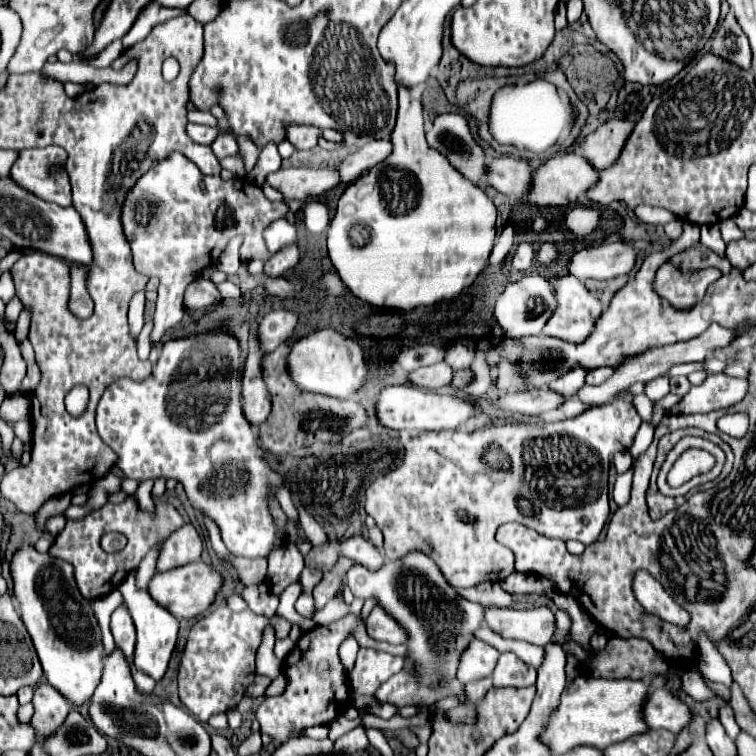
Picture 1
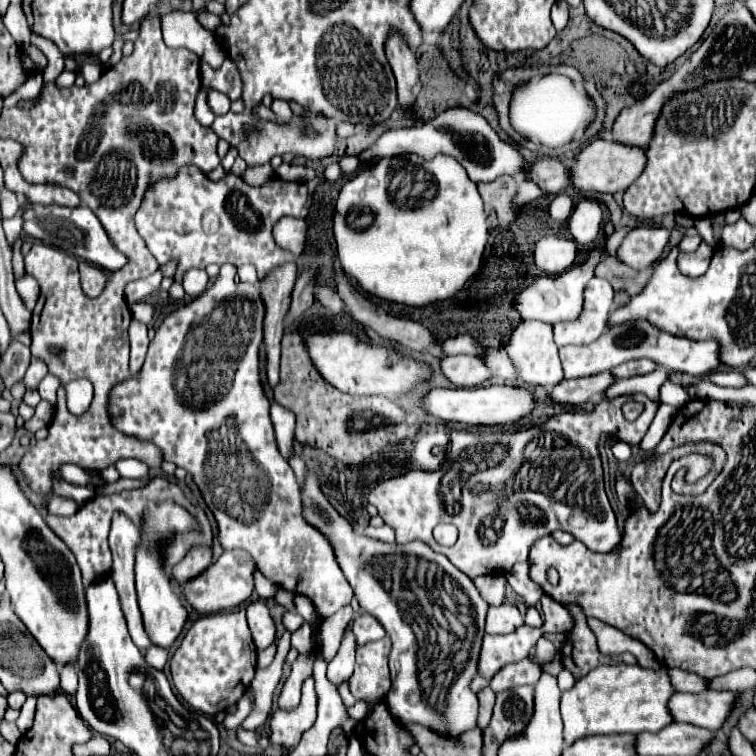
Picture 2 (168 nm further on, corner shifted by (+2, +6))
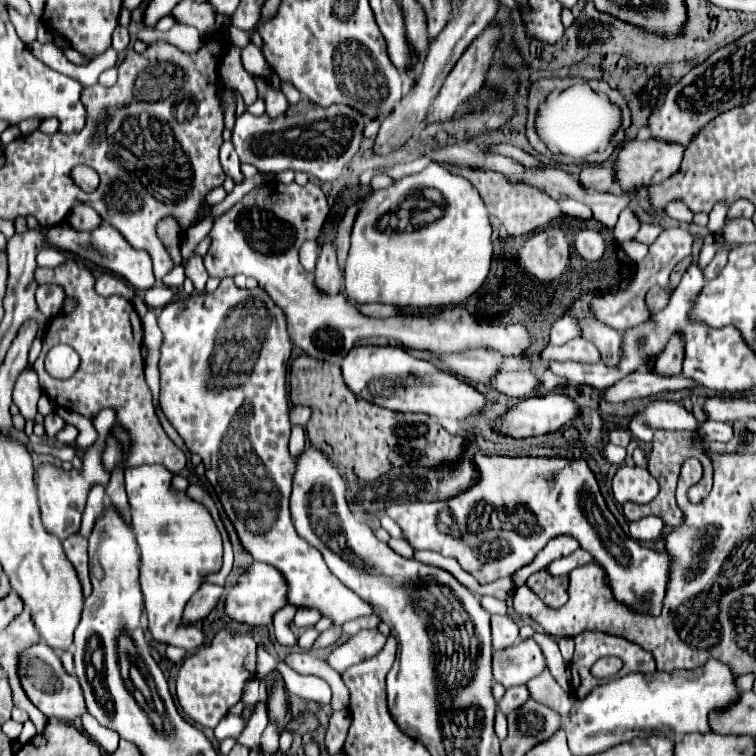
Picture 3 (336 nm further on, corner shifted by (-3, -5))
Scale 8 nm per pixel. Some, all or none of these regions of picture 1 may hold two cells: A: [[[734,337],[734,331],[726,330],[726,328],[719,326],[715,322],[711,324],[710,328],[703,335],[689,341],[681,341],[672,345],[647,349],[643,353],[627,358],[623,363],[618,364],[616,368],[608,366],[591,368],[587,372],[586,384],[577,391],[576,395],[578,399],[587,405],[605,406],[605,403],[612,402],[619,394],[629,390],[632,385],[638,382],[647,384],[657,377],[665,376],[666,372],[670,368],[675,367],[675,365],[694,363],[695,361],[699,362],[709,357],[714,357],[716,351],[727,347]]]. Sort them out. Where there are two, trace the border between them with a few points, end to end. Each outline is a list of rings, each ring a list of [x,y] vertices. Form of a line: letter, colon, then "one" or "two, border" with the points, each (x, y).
A: two, border (615, 368), (601, 383), (596, 385), (586, 384)

